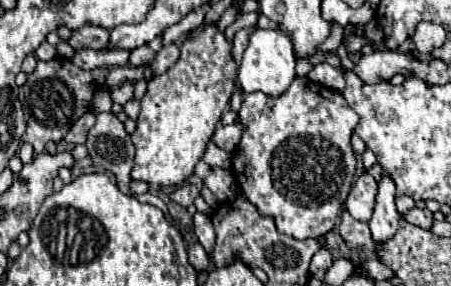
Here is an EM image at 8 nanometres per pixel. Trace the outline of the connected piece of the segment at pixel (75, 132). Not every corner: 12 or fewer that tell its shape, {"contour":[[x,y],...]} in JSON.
{"contour":[[93,112],[71,126],[65,142],[83,144],[89,128],[95,124]]}

